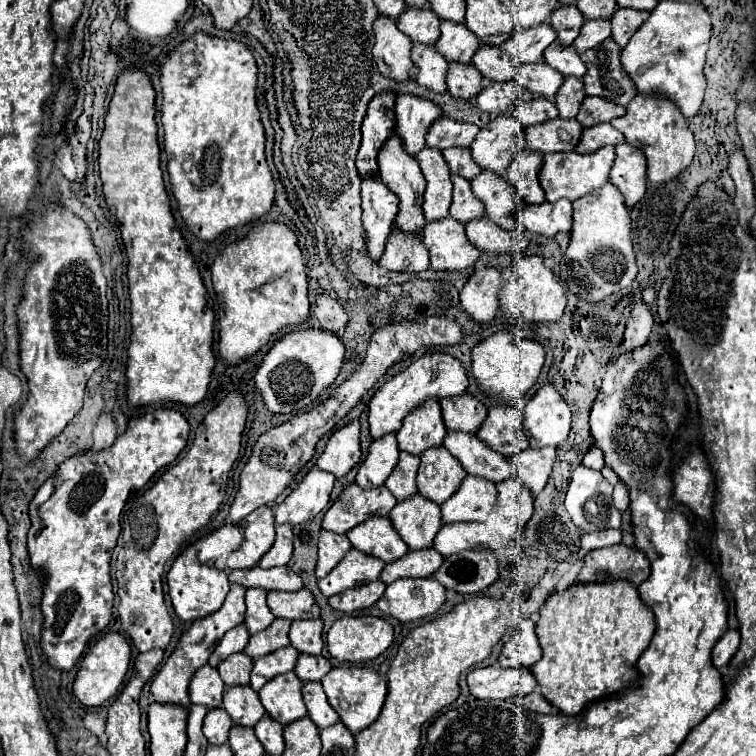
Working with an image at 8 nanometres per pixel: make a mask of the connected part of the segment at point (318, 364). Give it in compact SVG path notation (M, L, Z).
M298 330L278 340L264 356L262 366L256 370L254 382L262 394L264 406L272 414L296 414L310 406L326 388L330 388L342 368L344 346L338 336L322 330Z

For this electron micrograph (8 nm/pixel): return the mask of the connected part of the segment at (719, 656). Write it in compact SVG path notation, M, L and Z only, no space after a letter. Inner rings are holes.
M728 630L718 640L718 644L712 650L712 662L714 662L714 666L718 670L722 670L724 666L728 666L730 660L732 660L732 656L736 654L738 646L740 646L740 634L738 634L738 630Z

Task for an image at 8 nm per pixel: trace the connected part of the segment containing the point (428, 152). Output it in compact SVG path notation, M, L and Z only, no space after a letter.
M424 148L416 156L422 174L426 178L426 192L424 192L424 218L426 222L442 220L448 216L448 208L452 202L452 180L450 168L446 166L442 152L434 148Z

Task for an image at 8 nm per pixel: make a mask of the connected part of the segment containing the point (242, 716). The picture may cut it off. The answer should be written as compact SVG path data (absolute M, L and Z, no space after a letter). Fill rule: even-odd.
M250 686L228 688L224 692L224 710L228 712L234 724L248 728L252 728L266 714L258 694L254 694Z

